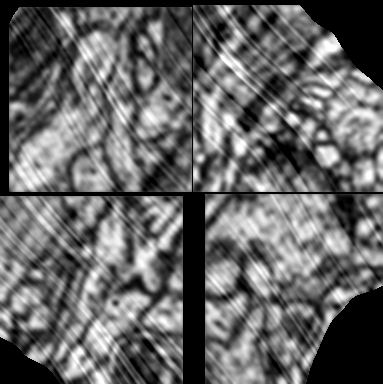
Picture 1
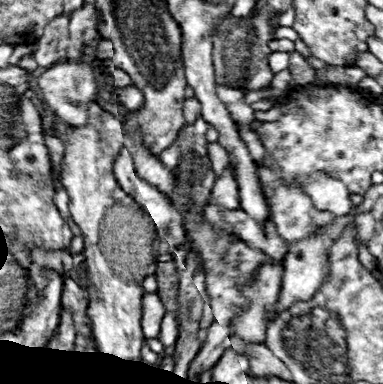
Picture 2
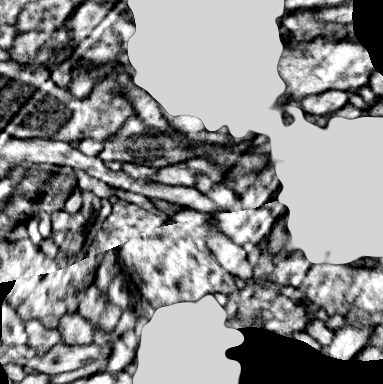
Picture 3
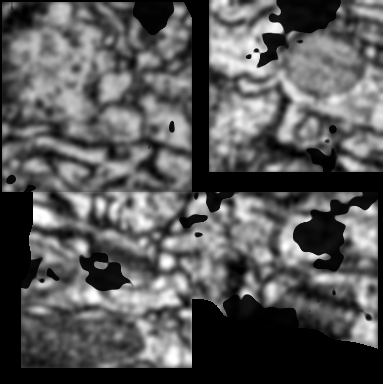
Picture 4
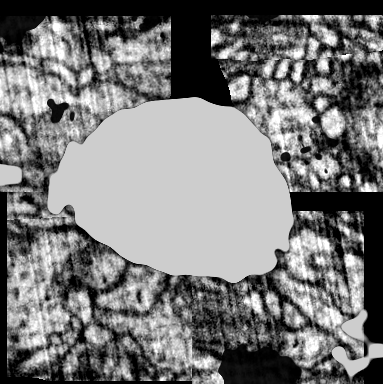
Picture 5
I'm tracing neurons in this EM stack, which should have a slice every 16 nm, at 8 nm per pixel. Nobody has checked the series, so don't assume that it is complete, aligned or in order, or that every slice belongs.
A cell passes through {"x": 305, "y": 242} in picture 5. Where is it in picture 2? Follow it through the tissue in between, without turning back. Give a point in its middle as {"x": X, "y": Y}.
{"x": 68, "y": 85}

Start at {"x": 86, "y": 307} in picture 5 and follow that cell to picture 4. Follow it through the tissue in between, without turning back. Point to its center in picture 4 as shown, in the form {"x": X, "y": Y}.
{"x": 112, "y": 86}

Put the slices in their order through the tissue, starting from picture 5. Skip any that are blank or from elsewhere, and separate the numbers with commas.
5, 1, 4, 2, 3

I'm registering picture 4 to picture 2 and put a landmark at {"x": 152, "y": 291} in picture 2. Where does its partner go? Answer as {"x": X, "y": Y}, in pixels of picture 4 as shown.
{"x": 376, "y": 52}

